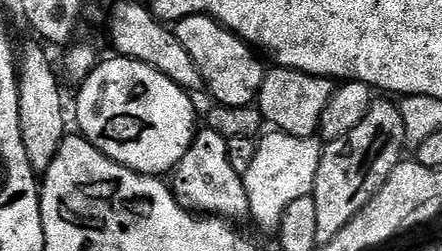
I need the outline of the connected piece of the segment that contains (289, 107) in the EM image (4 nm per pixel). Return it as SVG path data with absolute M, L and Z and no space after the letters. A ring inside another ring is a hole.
M272 67L265 72L258 108L273 130L290 136L315 138L320 128L322 111L326 111L326 103L330 103L333 92L334 81L331 77L315 77L297 69Z

